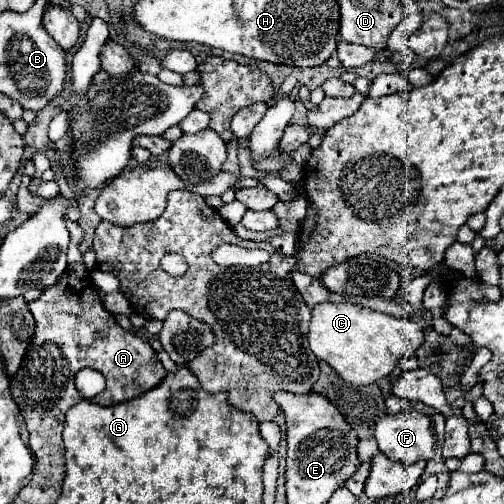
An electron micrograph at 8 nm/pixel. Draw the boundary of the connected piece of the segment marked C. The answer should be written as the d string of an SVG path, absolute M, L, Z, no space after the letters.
M319 303L311 309L309 347L327 361L341 379L353 385L369 385L387 377L401 357L413 355L423 343L425 335L419 323L413 319L401 319L385 315L353 303Z

